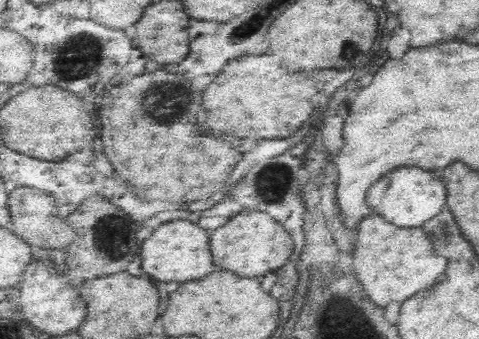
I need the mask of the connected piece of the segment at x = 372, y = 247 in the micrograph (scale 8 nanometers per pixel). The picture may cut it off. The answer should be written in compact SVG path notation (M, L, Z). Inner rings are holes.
M369 214L359 221L353 249L353 269L371 301L387 307L393 301L405 301L421 289L435 285L439 275L447 269L447 259L437 257L433 245L422 226L399 228L377 214Z

